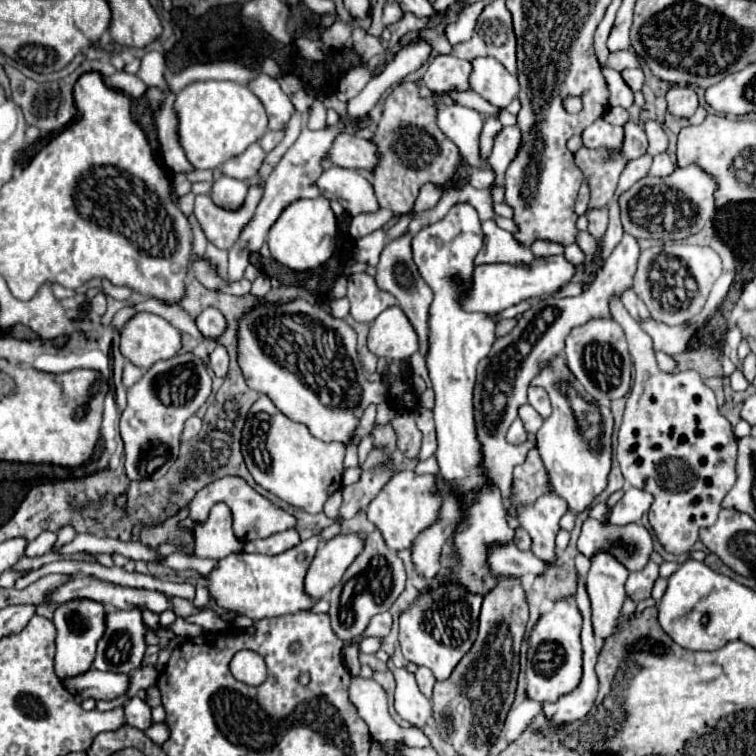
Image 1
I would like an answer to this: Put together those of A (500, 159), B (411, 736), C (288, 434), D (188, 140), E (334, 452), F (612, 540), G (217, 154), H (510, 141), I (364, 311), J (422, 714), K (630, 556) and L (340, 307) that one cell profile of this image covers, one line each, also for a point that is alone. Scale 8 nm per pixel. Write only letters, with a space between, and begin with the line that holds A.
A H
B
C E
D G
F K
I
J
L

